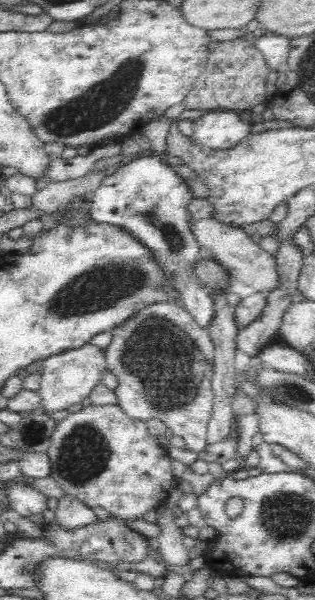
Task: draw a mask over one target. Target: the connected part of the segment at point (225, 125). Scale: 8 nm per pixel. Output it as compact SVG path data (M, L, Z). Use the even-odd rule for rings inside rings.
M208 111L193 120L192 140L214 151L232 150L251 133L251 125L235 111Z

